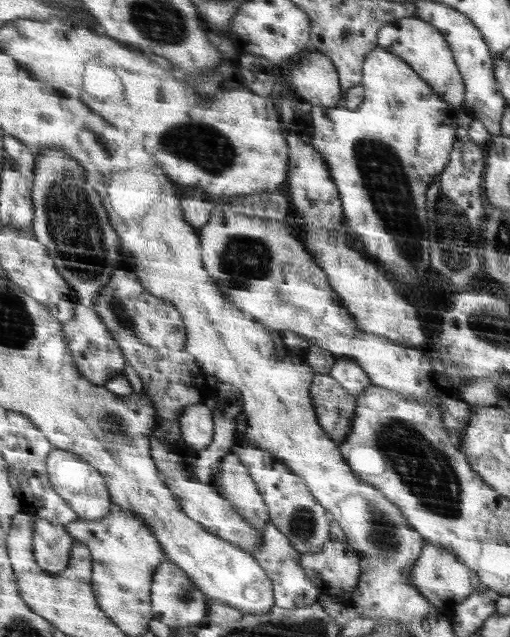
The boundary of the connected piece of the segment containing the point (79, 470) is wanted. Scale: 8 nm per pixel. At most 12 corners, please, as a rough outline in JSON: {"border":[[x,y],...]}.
{"border":[[55,448],[54,489],[81,519],[102,521],[114,500],[97,466]]}

